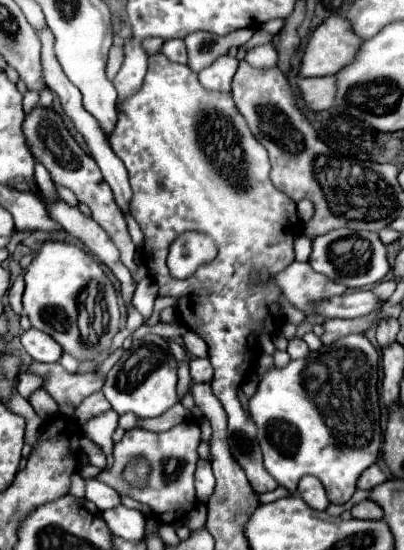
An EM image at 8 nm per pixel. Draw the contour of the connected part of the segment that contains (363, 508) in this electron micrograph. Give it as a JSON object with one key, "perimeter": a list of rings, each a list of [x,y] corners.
{"perimeter":[[[363,500],[351,508],[353,518],[359,520],[379,520],[383,517],[382,508],[372,500]]]}

